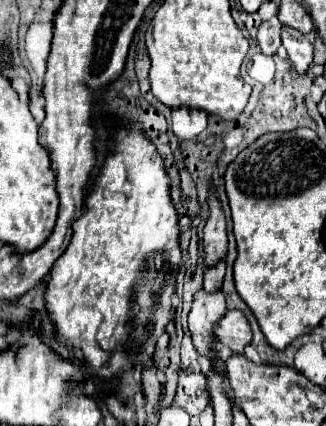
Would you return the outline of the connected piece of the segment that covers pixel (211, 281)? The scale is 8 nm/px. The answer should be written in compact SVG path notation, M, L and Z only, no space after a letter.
M225 258L217 260L213 266L205 266L205 290L215 290L217 286L221 286L225 276Z

